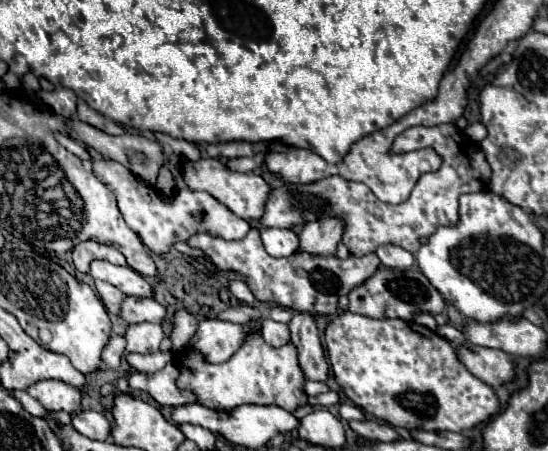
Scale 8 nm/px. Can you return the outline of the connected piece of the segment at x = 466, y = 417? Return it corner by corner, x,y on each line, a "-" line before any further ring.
345,311
327,325
325,345
335,381
345,391
345,395
357,407
365,409
365,413
393,427
423,431
463,431
489,421
499,411
499,399
495,391
467,371
447,339
425,327
411,325
403,319
371,319

